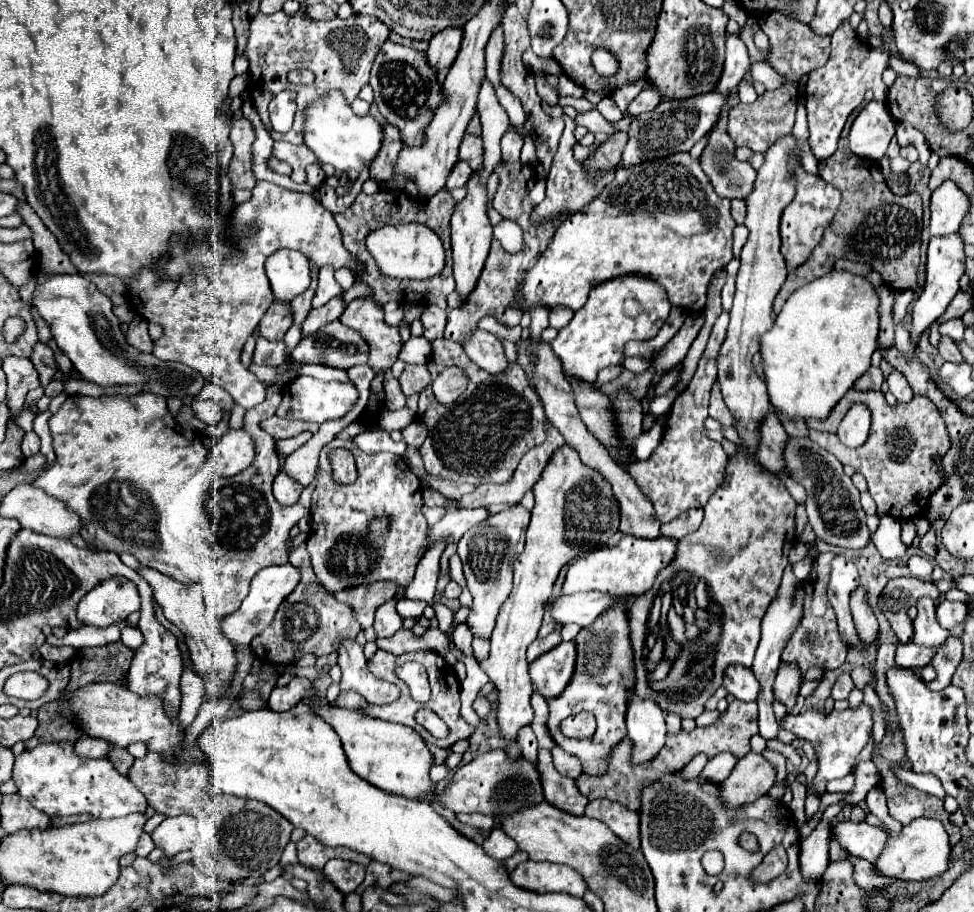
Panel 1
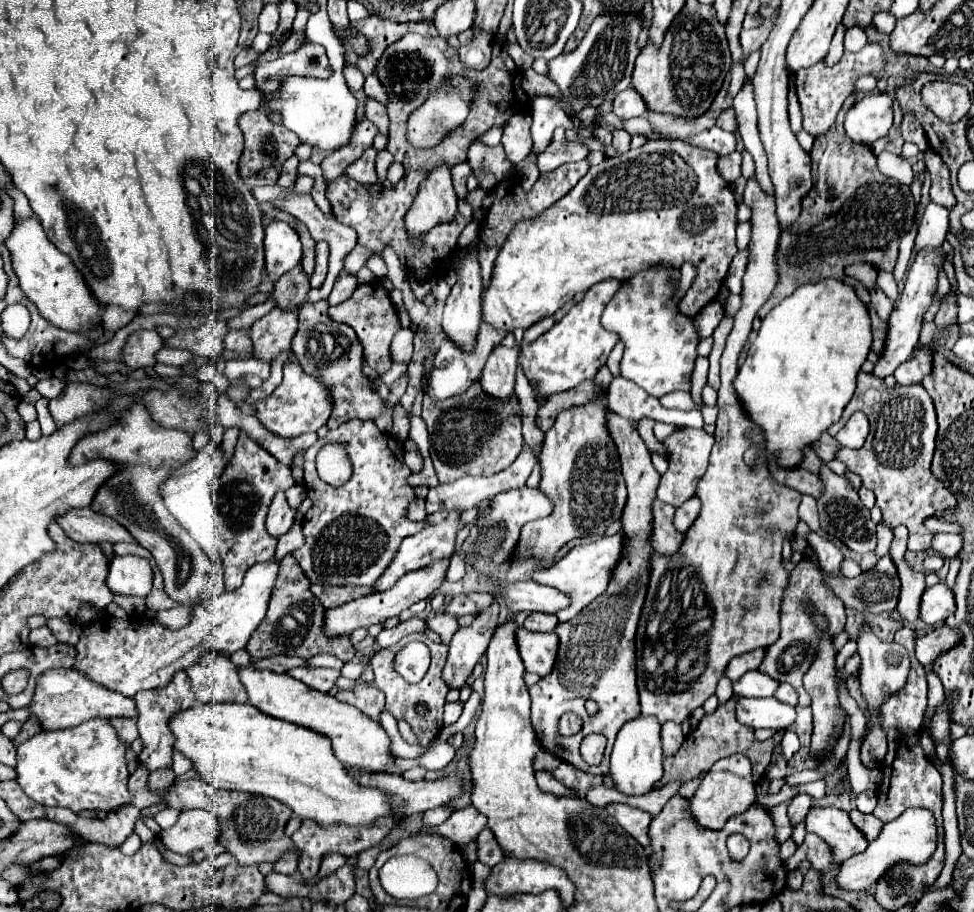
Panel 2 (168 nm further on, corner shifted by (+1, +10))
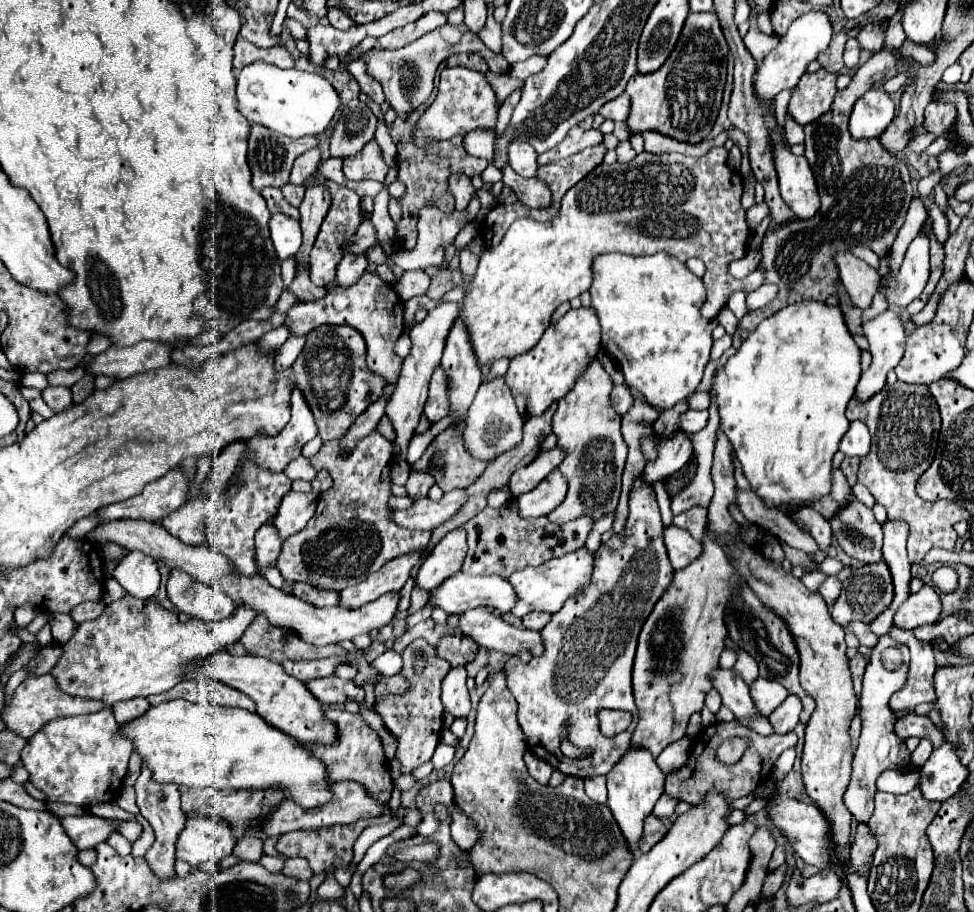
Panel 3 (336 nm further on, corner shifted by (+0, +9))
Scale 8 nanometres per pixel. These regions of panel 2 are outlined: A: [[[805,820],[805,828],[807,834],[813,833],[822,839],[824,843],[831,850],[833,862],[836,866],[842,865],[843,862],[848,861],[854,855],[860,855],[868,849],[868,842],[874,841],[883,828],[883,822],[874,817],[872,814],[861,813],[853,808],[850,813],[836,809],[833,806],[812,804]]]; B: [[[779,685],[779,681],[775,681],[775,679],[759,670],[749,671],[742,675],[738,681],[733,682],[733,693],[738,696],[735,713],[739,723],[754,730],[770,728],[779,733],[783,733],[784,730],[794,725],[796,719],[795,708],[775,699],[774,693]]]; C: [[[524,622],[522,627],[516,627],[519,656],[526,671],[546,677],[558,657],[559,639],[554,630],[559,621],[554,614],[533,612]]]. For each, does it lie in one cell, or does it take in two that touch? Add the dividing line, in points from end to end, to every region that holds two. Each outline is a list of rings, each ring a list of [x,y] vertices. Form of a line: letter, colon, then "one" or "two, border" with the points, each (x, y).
A: two, border (849, 813), (850, 821), (867, 842)
B: two, border (738, 696), (756, 697), (774, 696)
C: two, border (522, 627), (533, 631), (553, 632)

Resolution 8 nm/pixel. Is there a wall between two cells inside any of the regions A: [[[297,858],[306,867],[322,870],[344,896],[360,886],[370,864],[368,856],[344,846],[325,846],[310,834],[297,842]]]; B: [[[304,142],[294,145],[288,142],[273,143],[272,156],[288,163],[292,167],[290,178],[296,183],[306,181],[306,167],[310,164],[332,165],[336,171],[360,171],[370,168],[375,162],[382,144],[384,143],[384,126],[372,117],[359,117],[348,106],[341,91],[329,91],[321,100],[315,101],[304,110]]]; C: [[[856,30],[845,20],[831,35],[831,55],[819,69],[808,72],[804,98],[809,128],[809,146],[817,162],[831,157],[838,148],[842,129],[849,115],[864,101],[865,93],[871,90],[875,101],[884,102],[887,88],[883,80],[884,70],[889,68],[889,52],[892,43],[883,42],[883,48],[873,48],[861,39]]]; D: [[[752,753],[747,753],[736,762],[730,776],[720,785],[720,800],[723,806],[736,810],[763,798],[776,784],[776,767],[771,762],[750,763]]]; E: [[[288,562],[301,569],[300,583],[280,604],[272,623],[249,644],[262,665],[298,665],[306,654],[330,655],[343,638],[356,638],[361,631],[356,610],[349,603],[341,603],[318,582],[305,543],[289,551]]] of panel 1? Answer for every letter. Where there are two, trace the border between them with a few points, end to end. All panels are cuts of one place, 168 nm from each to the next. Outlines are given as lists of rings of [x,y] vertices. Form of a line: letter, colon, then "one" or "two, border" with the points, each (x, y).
A: two, border (365, 866), (352, 860), (335, 857), (328, 860), (322, 869)
B: two, border (303, 143), (317, 158), (319, 163)
C: one
D: one
E: one

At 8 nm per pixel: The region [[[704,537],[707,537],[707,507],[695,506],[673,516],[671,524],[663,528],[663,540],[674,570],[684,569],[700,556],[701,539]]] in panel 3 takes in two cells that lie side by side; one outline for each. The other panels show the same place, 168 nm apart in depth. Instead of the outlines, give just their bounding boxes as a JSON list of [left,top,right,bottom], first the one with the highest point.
[[671,506,707,541],[663,524,701,570]]

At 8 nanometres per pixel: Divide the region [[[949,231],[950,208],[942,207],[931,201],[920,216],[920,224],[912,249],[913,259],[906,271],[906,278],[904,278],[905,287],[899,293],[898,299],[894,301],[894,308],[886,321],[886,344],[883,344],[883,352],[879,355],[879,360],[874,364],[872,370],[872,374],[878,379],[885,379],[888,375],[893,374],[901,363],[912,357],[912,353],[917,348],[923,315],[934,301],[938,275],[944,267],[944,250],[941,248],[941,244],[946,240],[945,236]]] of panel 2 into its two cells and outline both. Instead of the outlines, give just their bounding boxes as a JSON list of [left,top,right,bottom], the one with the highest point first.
[[912,201,950,256],[872,247,944,379]]

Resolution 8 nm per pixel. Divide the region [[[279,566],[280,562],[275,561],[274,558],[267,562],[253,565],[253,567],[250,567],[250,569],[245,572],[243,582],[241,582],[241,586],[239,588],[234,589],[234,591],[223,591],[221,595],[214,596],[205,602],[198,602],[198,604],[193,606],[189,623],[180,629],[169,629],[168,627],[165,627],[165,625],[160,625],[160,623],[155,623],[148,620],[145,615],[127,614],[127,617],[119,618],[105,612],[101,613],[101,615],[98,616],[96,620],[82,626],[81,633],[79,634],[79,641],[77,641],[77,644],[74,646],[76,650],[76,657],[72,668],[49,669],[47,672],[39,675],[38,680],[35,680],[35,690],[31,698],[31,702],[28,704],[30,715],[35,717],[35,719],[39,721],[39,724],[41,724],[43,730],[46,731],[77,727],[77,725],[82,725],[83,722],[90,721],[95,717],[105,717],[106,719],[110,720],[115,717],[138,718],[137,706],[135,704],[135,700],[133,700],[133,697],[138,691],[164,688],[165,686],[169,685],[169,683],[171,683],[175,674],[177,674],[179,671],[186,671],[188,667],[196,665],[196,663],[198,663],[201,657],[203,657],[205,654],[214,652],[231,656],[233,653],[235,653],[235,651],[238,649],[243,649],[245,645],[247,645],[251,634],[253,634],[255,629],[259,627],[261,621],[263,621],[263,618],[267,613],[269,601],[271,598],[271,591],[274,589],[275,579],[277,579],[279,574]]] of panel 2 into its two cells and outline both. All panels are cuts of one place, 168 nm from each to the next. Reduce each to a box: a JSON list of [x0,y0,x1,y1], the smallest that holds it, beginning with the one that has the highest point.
[[72,558,280,698],[28,668,138,731]]

